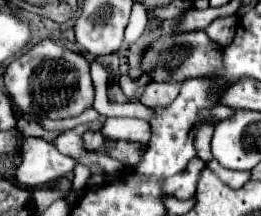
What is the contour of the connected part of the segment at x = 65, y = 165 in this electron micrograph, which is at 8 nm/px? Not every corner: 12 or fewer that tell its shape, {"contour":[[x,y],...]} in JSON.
{"contour":[[25,137],[17,183],[29,191],[77,165],[39,137]]}

